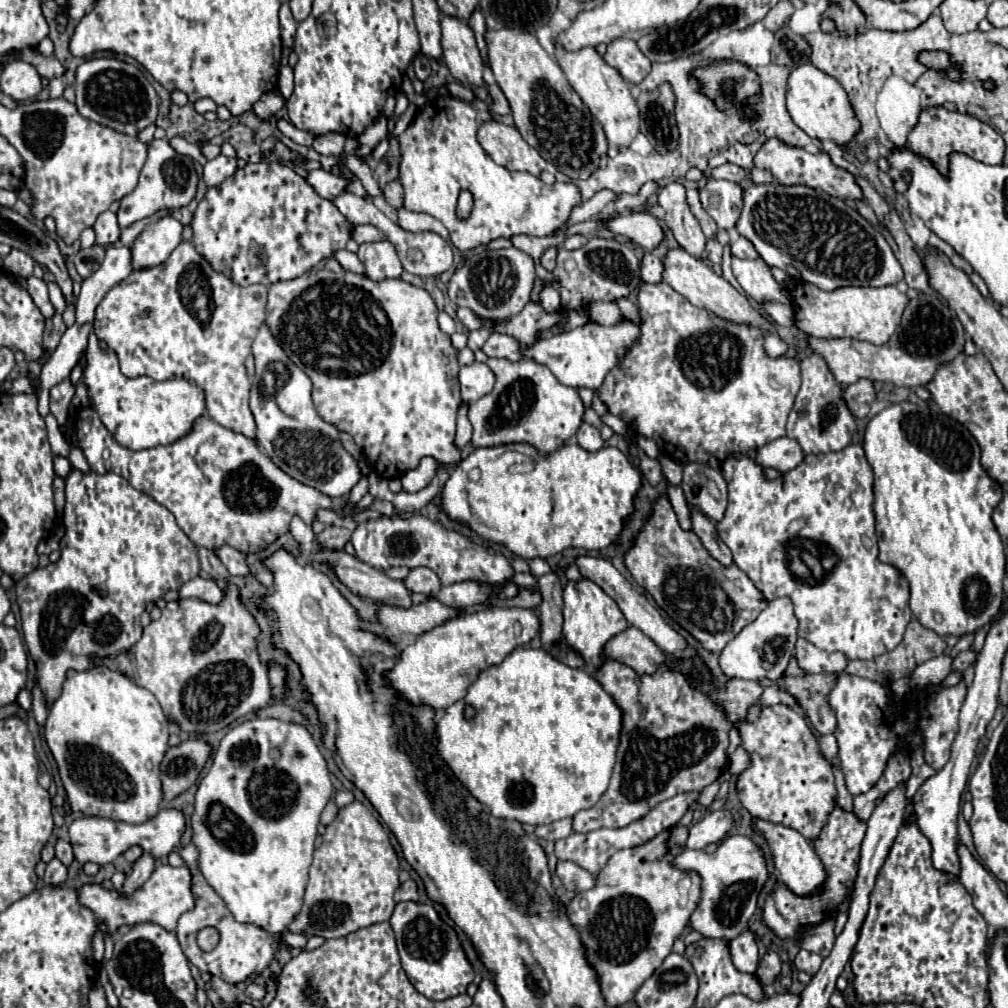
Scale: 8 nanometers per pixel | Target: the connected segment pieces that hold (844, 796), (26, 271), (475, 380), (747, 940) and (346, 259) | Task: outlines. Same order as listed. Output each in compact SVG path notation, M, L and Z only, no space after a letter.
M834 768L834 774L836 774L836 788L838 788L838 806L840 806L842 810L850 812L850 810L852 810L852 794L846 790L842 770L840 770L840 768Z
M14 248L14 250L4 258L4 266L6 266L12 274L16 274L16 276L20 276L20 278L28 278L28 276L32 274L34 258L32 258L30 254Z
M470 364L460 368L460 390L464 402L476 402L494 388L496 376L486 364Z
M742 932L738 938L730 940L730 952L732 952L732 962L740 972L750 972L754 974L758 968L758 948L754 942L754 934Z
M336 250L336 252L334 252L334 260L336 260L346 272L356 272L356 274L362 274L362 272L364 272L358 256L352 254L352 252L348 252L348 250Z

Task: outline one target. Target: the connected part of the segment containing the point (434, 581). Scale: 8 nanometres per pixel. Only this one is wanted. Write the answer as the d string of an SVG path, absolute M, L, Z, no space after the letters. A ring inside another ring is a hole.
M428 568L410 570L408 576L404 578L404 584L408 586L408 590L422 592L422 594L434 594L436 590L440 590L438 576L432 570L428 570Z

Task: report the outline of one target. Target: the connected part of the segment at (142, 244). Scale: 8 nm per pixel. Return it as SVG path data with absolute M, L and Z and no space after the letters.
M172 214L148 226L148 230L144 230L132 244L132 266L148 268L166 262L174 248L182 242L182 230L182 222Z

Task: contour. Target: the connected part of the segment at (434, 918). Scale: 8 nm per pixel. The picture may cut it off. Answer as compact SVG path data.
M416 902L396 904L390 924L396 932L402 968L420 994L430 1000L446 1000L466 992L468 984L474 980L472 966L466 960L456 932L446 922L442 922L432 906Z

